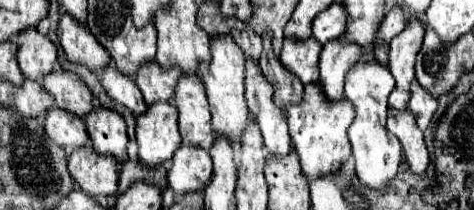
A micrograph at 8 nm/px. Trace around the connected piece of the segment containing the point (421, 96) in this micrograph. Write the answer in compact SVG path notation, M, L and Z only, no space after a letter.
M414 79L412 81L412 97L410 97L408 107L414 113L418 127L424 131L432 121L432 115L438 107L438 101L434 97L430 97L430 93L426 89L422 89L422 85Z

